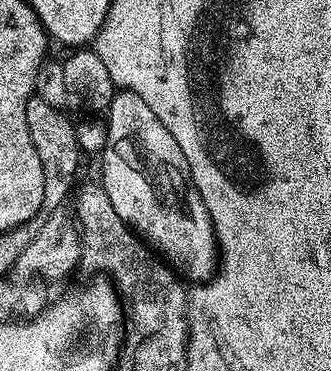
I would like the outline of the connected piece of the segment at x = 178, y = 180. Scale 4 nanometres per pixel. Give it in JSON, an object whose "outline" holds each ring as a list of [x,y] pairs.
{"outline":[[[116,91],[114,98],[111,99],[109,115],[111,120],[109,119],[107,124],[107,147],[101,153],[103,159],[101,183],[109,194],[109,202],[113,202],[113,210],[117,210],[117,214],[125,221],[128,228],[138,233],[144,241],[154,245],[161,253],[162,259],[180,277],[188,281],[195,280],[194,282],[210,280],[220,265],[219,241],[215,239],[215,227],[211,215],[195,181],[191,178],[191,166],[177,138],[169,132],[161,122],[161,118],[153,114],[149,102],[145,102],[145,98],[132,92]]]}

